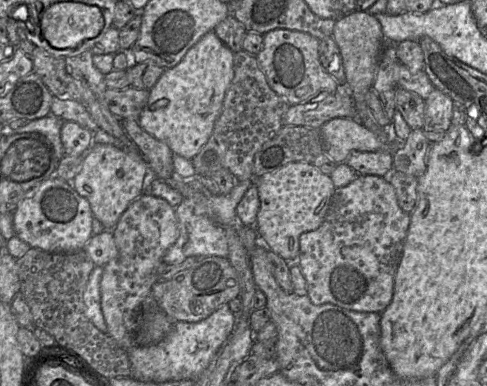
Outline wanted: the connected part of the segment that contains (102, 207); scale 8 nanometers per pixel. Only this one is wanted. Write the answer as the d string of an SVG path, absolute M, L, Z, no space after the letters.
M93 143L83 158L81 171L73 179L77 193L87 199L93 216L98 219L105 230L113 230L128 206L144 193L144 178L149 167L140 152L130 152L108 144Z

